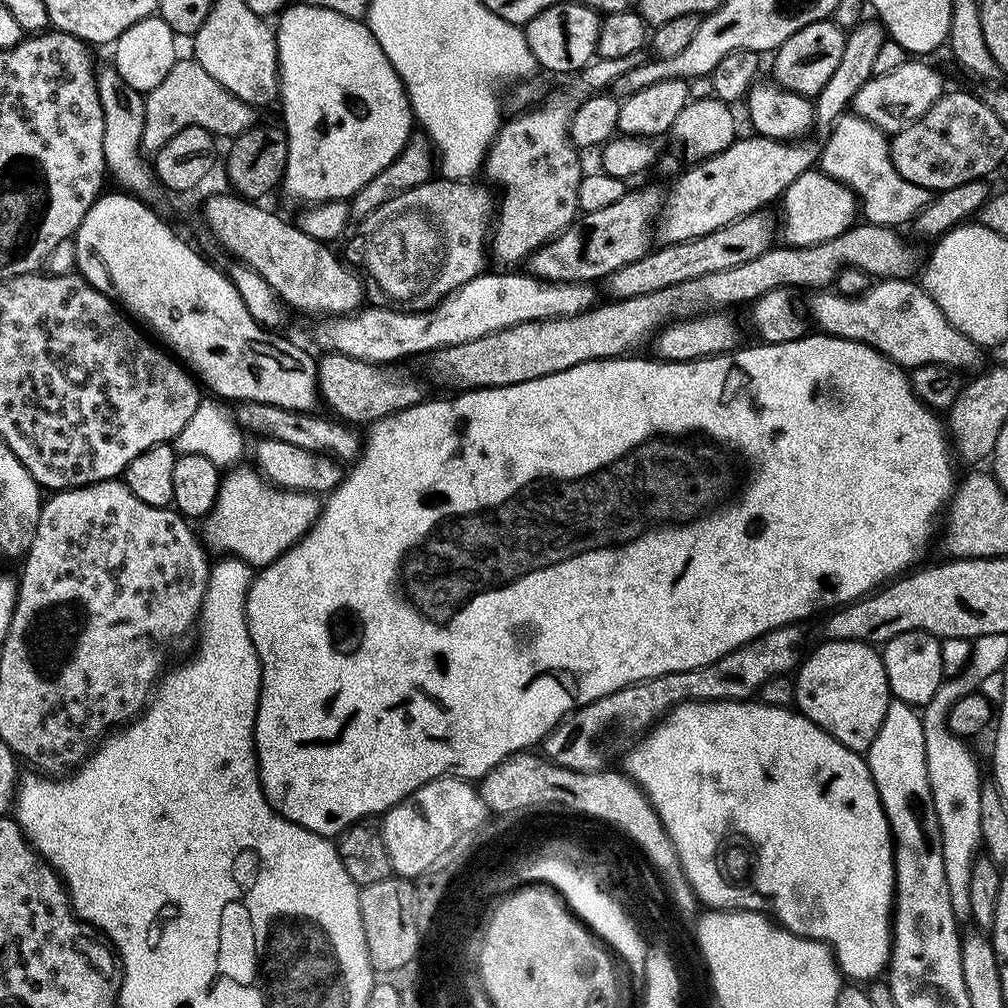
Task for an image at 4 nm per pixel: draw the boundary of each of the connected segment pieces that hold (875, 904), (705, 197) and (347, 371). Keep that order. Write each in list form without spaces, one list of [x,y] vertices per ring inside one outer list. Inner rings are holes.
[[[755,699],[750,700],[687,700],[685,704],[680,704],[673,708],[647,736],[637,740],[633,748],[629,748],[622,760],[623,771],[631,778],[634,783],[639,784],[640,788],[647,796],[648,801],[652,803],[652,809],[658,814],[662,822],[665,833],[672,839],[672,845],[676,848],[676,856],[680,860],[680,869],[684,871],[684,878],[688,881],[688,887],[691,895],[697,896],[702,903],[708,904],[712,910],[739,910],[741,912],[762,912],[767,914],[780,927],[788,929],[796,936],[802,936],[805,940],[819,940],[822,944],[827,944],[832,949],[833,957],[843,975],[848,976],[852,982],[871,982],[885,971],[886,965],[890,959],[890,929],[892,926],[892,913],[894,911],[894,889],[896,886],[896,875],[892,865],[892,831],[888,829],[888,819],[884,816],[884,811],[880,805],[880,799],[876,793],[876,787],[872,781],[872,775],[868,769],[867,759],[861,753],[850,750],[842,746],[826,730],[822,730],[814,722],[805,718],[799,710],[792,708],[779,708],[769,704],[761,704]]]
[[[751,135],[745,140],[744,137],[737,138],[726,150],[722,150],[722,154],[714,154],[714,158],[685,167],[679,173],[681,176],[666,194],[660,219],[654,228],[655,239],[661,245],[693,240],[752,212],[767,209],[771,200],[779,201],[783,197],[794,178],[817,163],[818,144],[816,146],[809,138],[789,142]]]
[[[336,352],[321,356],[316,365],[315,382],[315,387],[320,388],[319,399],[328,403],[328,408],[332,411],[329,413],[335,414],[349,425],[371,425],[374,420],[381,420],[383,416],[393,416],[395,412],[421,403],[425,399],[423,386],[418,381],[408,380],[406,375],[395,372],[395,367],[355,360]]]

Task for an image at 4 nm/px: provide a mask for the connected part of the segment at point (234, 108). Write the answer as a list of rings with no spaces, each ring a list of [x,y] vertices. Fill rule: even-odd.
[[[193,58],[177,59],[176,64],[162,82],[144,96],[144,125],[142,126],[141,149],[154,154],[178,130],[186,126],[198,126],[211,132],[213,137],[235,138],[250,130],[257,123],[257,109],[236,97],[225,86],[220,85]]]

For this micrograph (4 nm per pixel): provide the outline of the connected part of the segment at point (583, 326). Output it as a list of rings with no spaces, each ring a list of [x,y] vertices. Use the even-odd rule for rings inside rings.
[[[857,223],[847,228],[838,238],[830,238],[821,244],[811,244],[808,248],[793,248],[791,246],[773,246],[750,262],[742,262],[742,266],[730,266],[730,270],[722,270],[714,274],[706,274],[702,278],[694,278],[682,282],[678,286],[666,286],[666,290],[654,290],[650,294],[642,294],[629,300],[607,302],[599,308],[593,306],[587,312],[579,312],[576,316],[558,316],[555,320],[531,320],[503,328],[497,332],[486,334],[482,338],[474,338],[470,342],[450,345],[449,348],[437,348],[431,357],[432,368],[440,375],[444,384],[449,384],[455,390],[471,390],[473,388],[501,388],[518,382],[530,382],[534,378],[542,378],[546,374],[558,374],[562,370],[570,370],[570,366],[578,366],[587,360],[610,360],[623,357],[631,348],[653,339],[656,333],[674,317],[680,318],[699,311],[702,306],[717,306],[724,308],[726,304],[744,304],[756,300],[766,294],[771,288],[808,288],[807,290],[824,290],[835,281],[840,269],[857,268],[869,278],[885,280],[903,280],[913,275],[912,271],[919,269],[922,256],[916,253],[912,244],[907,244],[895,227],[886,225]]]

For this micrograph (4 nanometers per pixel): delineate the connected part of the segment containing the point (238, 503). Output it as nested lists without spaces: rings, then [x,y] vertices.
[[[233,467],[221,479],[214,506],[202,520],[204,524],[202,543],[209,553],[220,552],[216,554],[241,560],[253,569],[259,570],[268,564],[273,564],[282,553],[293,548],[297,541],[312,529],[312,523],[320,516],[322,500],[315,493],[293,492],[291,488],[278,488],[275,484],[265,480],[255,467],[242,467]]]

